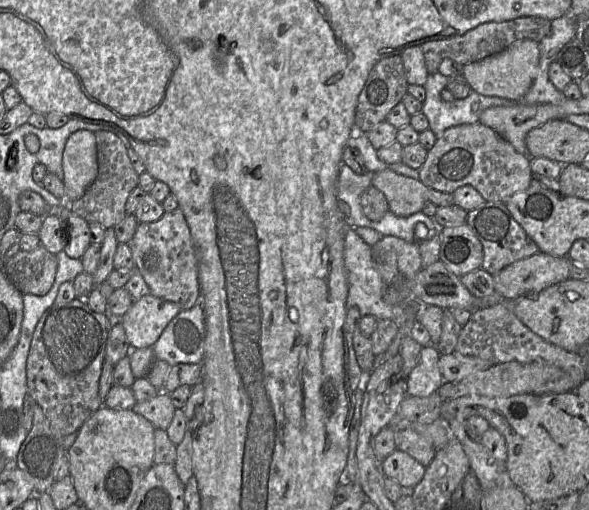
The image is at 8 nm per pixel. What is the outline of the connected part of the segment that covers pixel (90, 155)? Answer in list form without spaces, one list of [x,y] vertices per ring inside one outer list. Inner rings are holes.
[[[89,130],[72,133],[62,157],[65,203],[81,198],[98,174],[96,139]]]

